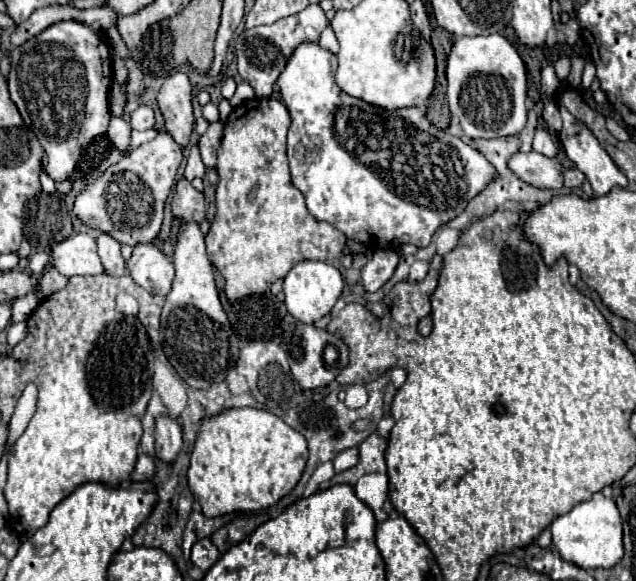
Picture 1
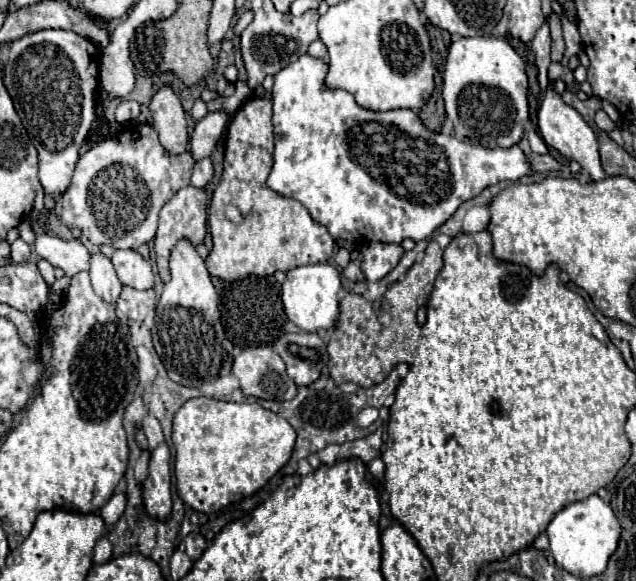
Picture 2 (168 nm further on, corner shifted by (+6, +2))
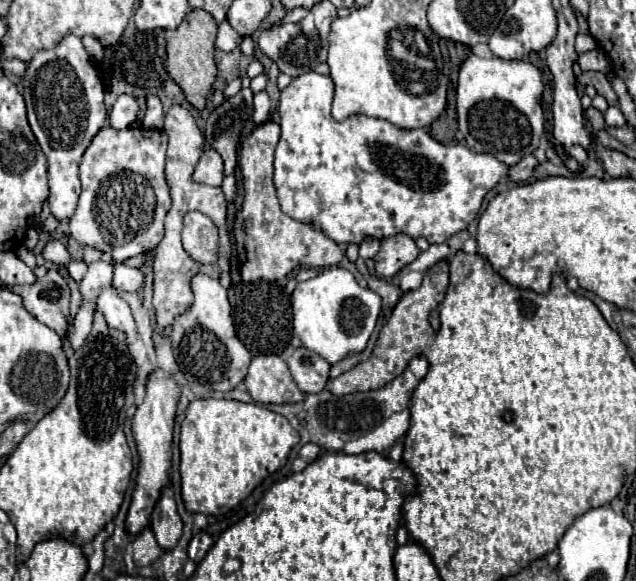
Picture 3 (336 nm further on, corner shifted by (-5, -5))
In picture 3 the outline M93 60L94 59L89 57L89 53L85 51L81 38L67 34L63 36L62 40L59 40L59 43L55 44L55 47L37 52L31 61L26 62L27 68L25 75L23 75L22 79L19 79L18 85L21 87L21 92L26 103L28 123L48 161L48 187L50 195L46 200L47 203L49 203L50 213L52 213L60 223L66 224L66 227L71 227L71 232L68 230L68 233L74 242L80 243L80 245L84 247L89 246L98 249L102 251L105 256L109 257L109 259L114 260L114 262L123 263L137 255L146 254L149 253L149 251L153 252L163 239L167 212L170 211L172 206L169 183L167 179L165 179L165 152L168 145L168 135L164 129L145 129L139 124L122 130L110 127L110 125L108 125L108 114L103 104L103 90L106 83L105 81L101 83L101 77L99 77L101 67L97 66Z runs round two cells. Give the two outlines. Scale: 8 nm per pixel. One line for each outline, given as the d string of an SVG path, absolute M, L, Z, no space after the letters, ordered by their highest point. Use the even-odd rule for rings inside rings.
M72 34L63 36L52 49L43 49L26 62L25 75L18 85L26 103L28 123L48 161L50 213L66 224L78 206L82 190L79 177L83 154L99 131L108 124L105 110L104 87L94 59L85 51L81 38Z
M107 124L95 135L79 167L82 190L78 206L66 223L74 242L98 249L116 263L157 248L172 206L165 179L167 143L164 129L145 129L139 124L122 130Z

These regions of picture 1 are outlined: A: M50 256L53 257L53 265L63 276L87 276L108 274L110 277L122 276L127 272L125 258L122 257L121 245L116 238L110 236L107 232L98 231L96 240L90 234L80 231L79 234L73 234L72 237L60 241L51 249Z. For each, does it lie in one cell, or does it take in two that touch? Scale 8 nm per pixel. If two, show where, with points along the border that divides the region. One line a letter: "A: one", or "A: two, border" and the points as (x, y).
A: two, border (95, 240), (97, 256), (105, 272)

